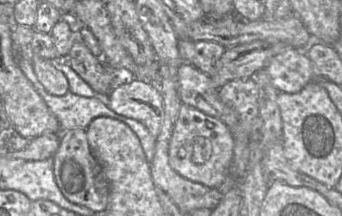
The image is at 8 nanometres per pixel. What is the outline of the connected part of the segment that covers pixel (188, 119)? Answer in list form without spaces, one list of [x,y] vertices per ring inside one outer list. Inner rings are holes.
[[[181,106],[168,146],[169,164],[176,172],[223,193],[223,186],[227,185],[227,178],[230,177],[233,150],[233,136],[223,121],[192,106]]]

